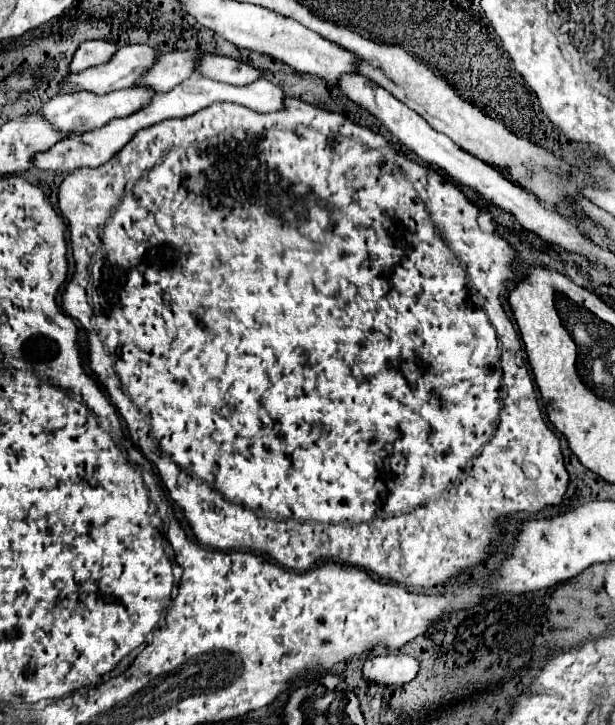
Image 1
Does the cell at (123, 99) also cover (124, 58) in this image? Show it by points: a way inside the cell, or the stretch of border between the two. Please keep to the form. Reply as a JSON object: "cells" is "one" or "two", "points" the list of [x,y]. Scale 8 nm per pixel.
{"cells":"two","points":[[57,93],[59,95],[71,96],[77,96],[79,93],[92,93],[95,97],[105,97],[106,94],[133,87]]}

